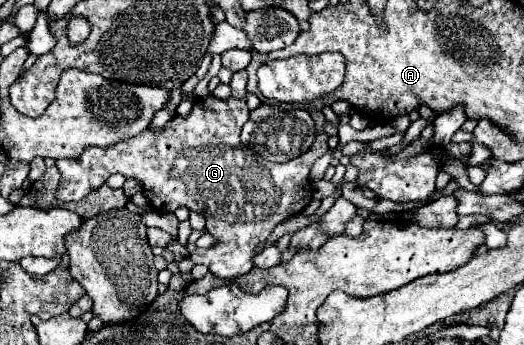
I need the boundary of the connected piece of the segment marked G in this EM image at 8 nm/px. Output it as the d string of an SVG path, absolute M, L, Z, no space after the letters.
M237 71L231 79L231 97L221 101L213 95L205 99L197 99L191 113L187 117L175 115L163 129L159 131L143 131L135 139L127 139L123 143L115 143L115 147L89 147L83 151L79 159L57 159L55 167L61 173L61 183L57 189L59 201L79 201L89 195L93 189L101 187L109 175L121 173L127 179L137 179L143 187L143 195L149 199L151 207L157 211L177 211L179 207L187 207L189 211L203 213L207 219L207 233L215 239L209 249L195 249L189 259L193 263L205 265L215 277L235 281L237 277L249 273L253 269L253 257L261 243L265 243L275 229L275 225L287 221L289 217L303 211L303 207L313 199L313 189L309 183L309 169L323 153L327 153L327 135L325 131L317 133L311 149L297 159L285 163L271 163L255 151L241 143L239 133L245 121L249 119L247 107L247 73Z

